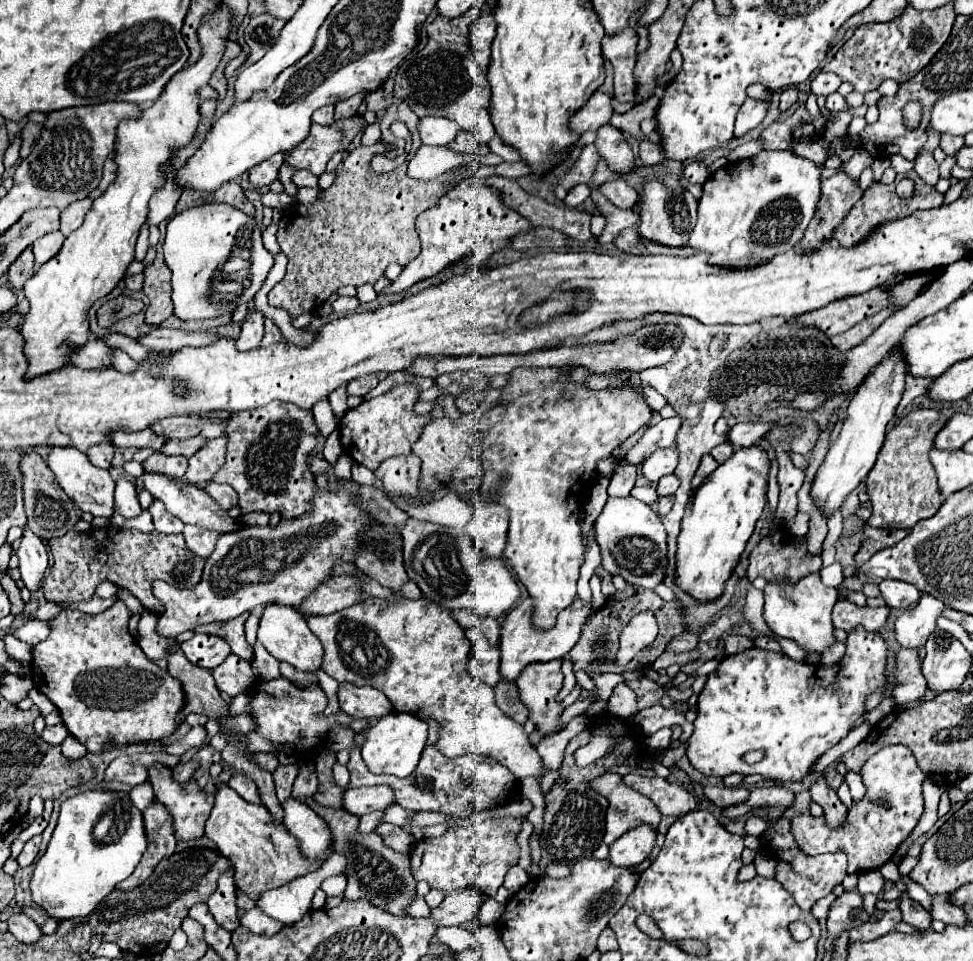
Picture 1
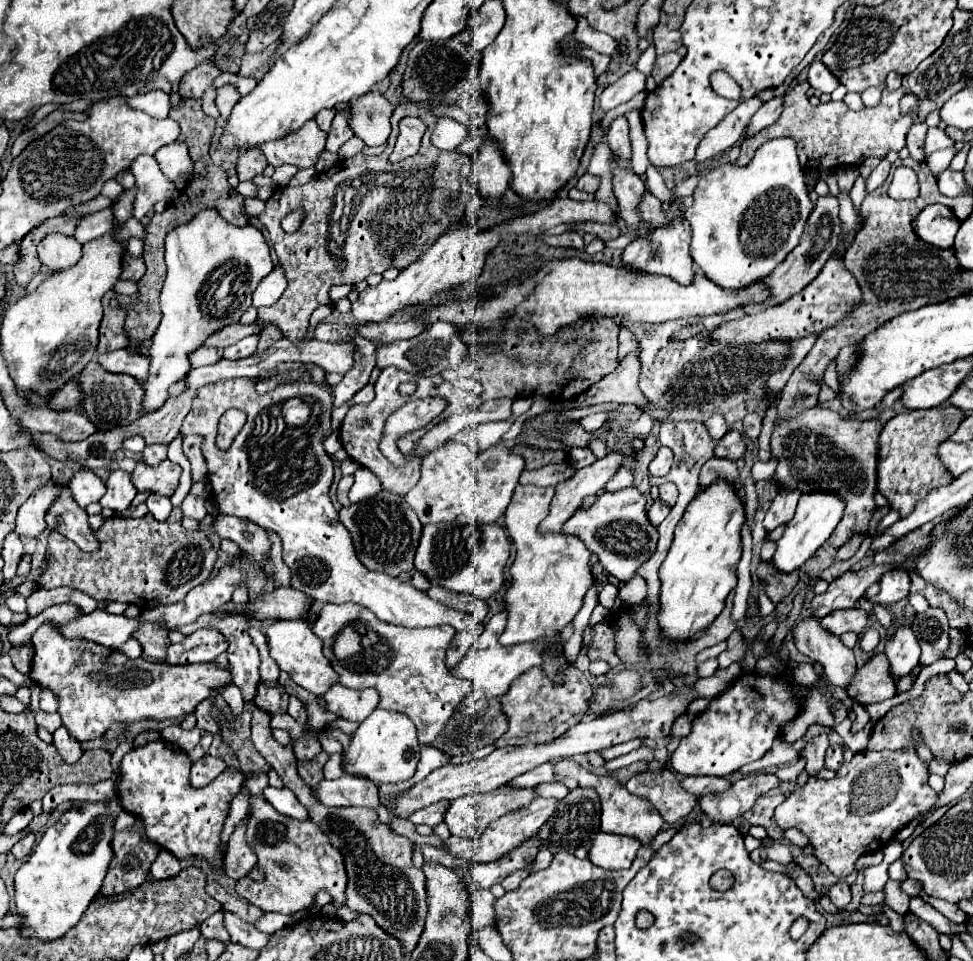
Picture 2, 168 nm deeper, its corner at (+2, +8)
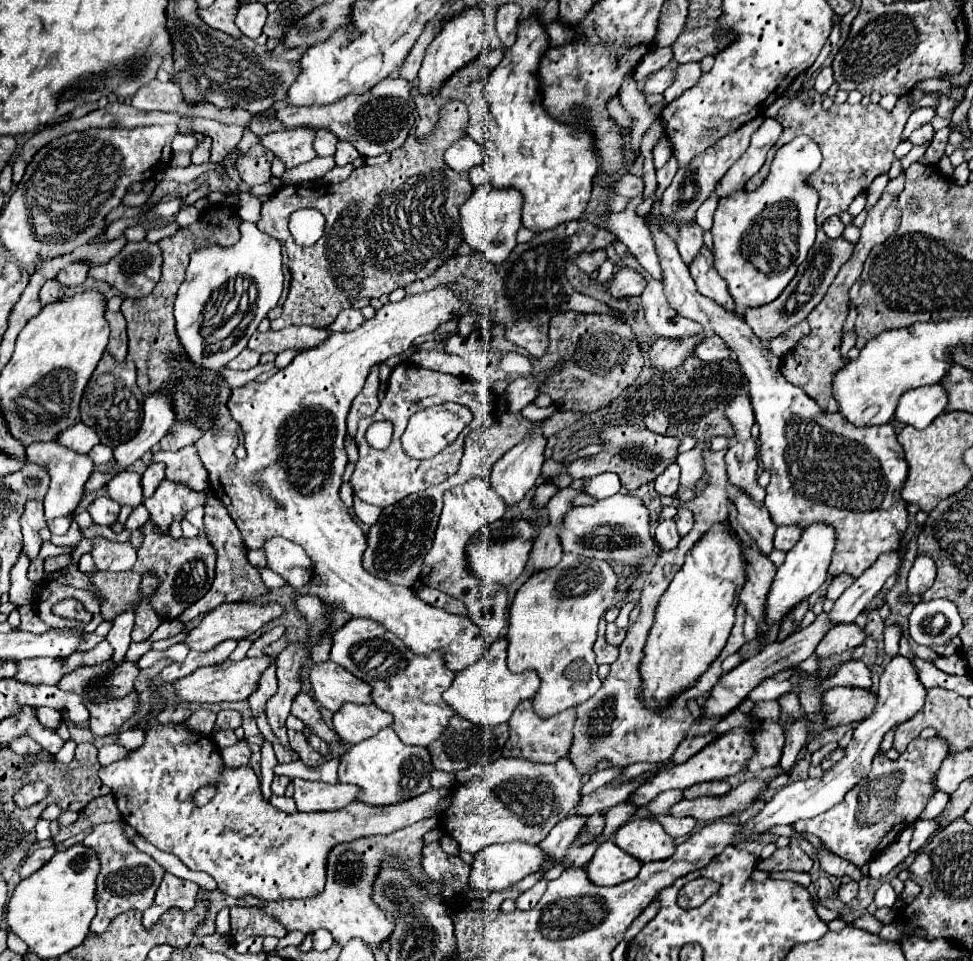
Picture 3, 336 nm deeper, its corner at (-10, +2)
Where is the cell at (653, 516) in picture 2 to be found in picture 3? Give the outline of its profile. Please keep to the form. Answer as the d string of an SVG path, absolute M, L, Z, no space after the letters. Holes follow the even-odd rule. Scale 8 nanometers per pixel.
M660 520L654 538L656 538L658 546L664 548L664 550L676 548L676 544L680 542L680 534L676 530L676 522L674 520Z

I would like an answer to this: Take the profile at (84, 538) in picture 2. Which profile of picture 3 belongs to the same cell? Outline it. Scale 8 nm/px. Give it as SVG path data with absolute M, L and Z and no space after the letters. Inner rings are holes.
M94 536L90 538L92 542L92 558L98 570L110 570L110 572L120 572L120 570L130 570L136 562L136 550L132 548L130 542L114 542L104 536Z

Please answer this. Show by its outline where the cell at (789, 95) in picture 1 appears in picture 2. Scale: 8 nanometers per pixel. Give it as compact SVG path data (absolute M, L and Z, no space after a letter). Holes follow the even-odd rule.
M772 98L772 100L764 102L764 104L760 106L760 110L752 116L752 120L750 120L750 124L748 124L746 132L744 132L744 138L750 138L750 136L754 136L756 132L772 126L772 124L778 120L780 112L782 112L782 98Z

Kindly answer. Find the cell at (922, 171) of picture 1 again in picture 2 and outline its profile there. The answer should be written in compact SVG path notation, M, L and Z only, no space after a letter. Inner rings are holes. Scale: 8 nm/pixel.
M924 122L912 124L906 136L906 148L910 150L910 156L914 160L924 160L924 138L926 138L928 126Z

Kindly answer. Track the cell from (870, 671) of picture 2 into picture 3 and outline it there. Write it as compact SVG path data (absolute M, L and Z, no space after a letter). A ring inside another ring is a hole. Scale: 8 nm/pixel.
M830 688L824 694L826 726L834 728L838 724L860 722L872 714L876 706L876 694L872 690L860 688Z

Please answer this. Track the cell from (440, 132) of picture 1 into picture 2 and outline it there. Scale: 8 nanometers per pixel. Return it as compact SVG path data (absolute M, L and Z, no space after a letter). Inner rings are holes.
M440 118L432 132L432 144L446 152L454 152L464 142L464 138L466 138L466 126L452 118Z

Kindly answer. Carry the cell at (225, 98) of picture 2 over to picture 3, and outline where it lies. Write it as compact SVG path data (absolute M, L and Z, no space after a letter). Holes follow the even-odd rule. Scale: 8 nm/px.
M244 128L244 136L238 144L238 148L242 148L246 152L244 158L238 160L238 174L240 178L248 184L248 186L258 186L258 184L266 184L270 180L270 166L274 160L274 154L258 142L258 137L250 132L250 128Z

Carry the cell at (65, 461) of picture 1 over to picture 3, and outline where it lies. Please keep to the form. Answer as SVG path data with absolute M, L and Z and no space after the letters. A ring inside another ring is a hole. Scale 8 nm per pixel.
M98 496L90 506L88 512L92 516L92 520L100 526L112 526L118 520L120 514L120 504L114 502L112 498L106 496Z

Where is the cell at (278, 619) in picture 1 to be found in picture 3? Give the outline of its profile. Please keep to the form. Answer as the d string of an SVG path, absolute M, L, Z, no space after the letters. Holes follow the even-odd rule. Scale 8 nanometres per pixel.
M332 660L310 666L308 680L314 690L314 698L328 710L336 712L344 702L370 704L370 686Z

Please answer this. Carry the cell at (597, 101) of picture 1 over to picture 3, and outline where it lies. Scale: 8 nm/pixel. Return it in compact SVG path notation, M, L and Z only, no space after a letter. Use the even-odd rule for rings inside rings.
M672 60L666 68L654 72L654 74L646 80L646 84L644 84L644 96L648 96L648 94L662 94L662 92L672 84L672 76L674 76L676 66L678 66L678 62Z

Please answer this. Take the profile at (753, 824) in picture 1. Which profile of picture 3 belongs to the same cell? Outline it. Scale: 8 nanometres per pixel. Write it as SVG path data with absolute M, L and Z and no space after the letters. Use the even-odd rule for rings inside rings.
M916 738L908 744L908 750L900 754L898 760L888 760L886 756L876 756L872 770L862 778L842 802L826 810L816 818L799 820L792 826L798 833L818 836L834 854L862 868L876 854L894 844L900 832L916 822L934 796L932 778L940 768L942 760L948 756L948 744L942 738L922 740Z

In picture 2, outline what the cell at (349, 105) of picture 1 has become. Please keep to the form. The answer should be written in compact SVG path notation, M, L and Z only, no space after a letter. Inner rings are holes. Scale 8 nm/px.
M336 112L336 118L332 122L332 128L328 132L328 138L326 138L326 150L328 152L338 152L340 146L350 140L354 134L352 130L348 128L348 114L346 112Z

